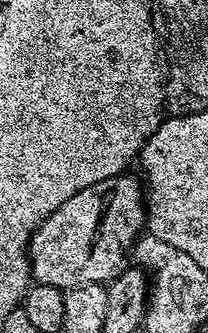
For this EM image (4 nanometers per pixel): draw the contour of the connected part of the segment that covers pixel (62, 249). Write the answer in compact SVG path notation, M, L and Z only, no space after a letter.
M129 174L104 179L75 193L75 197L67 197L55 213L48 215L33 230L33 236L29 239L29 270L37 283L51 285L64 292L88 283L108 285L130 266L133 244L147 227L147 195L142 180L136 174Z

